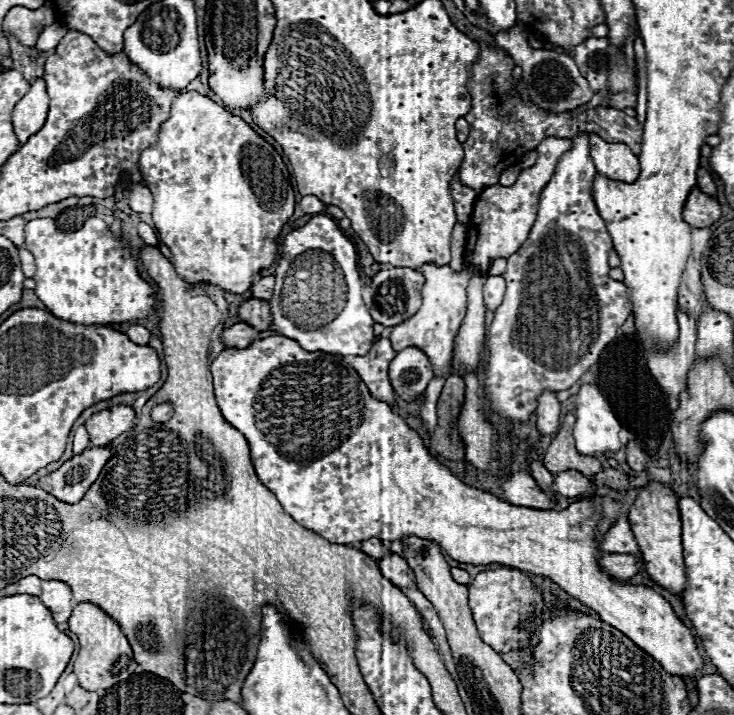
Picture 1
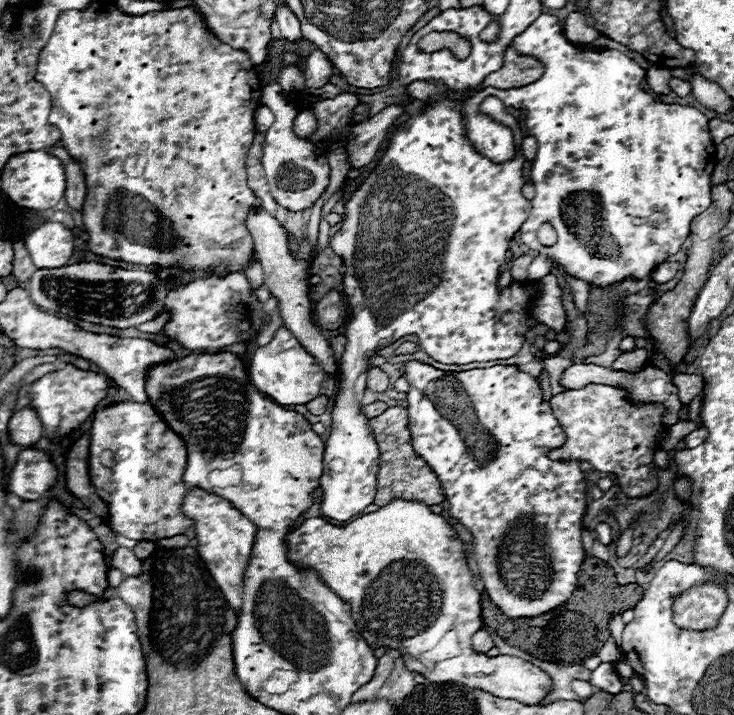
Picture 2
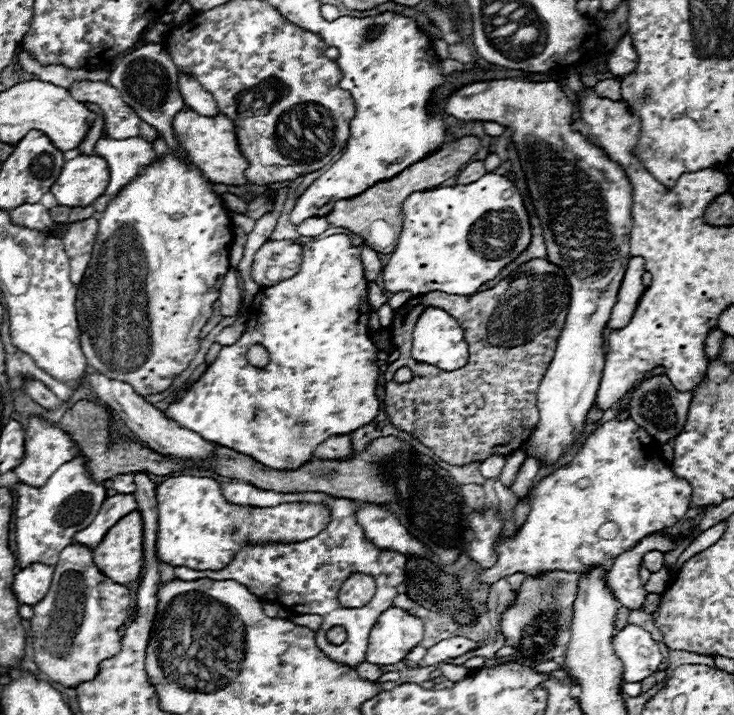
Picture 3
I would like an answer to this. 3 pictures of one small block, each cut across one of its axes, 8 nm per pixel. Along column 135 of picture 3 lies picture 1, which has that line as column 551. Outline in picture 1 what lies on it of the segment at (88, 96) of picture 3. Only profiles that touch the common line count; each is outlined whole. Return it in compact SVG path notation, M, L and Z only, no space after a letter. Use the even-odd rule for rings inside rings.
M478 42L480 56L474 64L468 66L470 78L468 78L468 90L472 94L472 108L464 116L470 124L470 134L466 138L464 146L464 158L460 164L460 180L464 186L482 192L488 186L498 184L498 178L504 170L508 170L512 164L518 164L520 158L528 152L532 152L544 138L574 138L582 132L596 132L606 142L622 142L632 148L634 154L640 154L642 144L642 126L636 118L626 116L622 110L614 108L582 108L580 112L568 110L560 114L552 114L548 110L540 110L534 102L524 102L518 94L518 88L514 86L512 70L514 60L504 54L502 50L496 50L488 46L486 42Z

